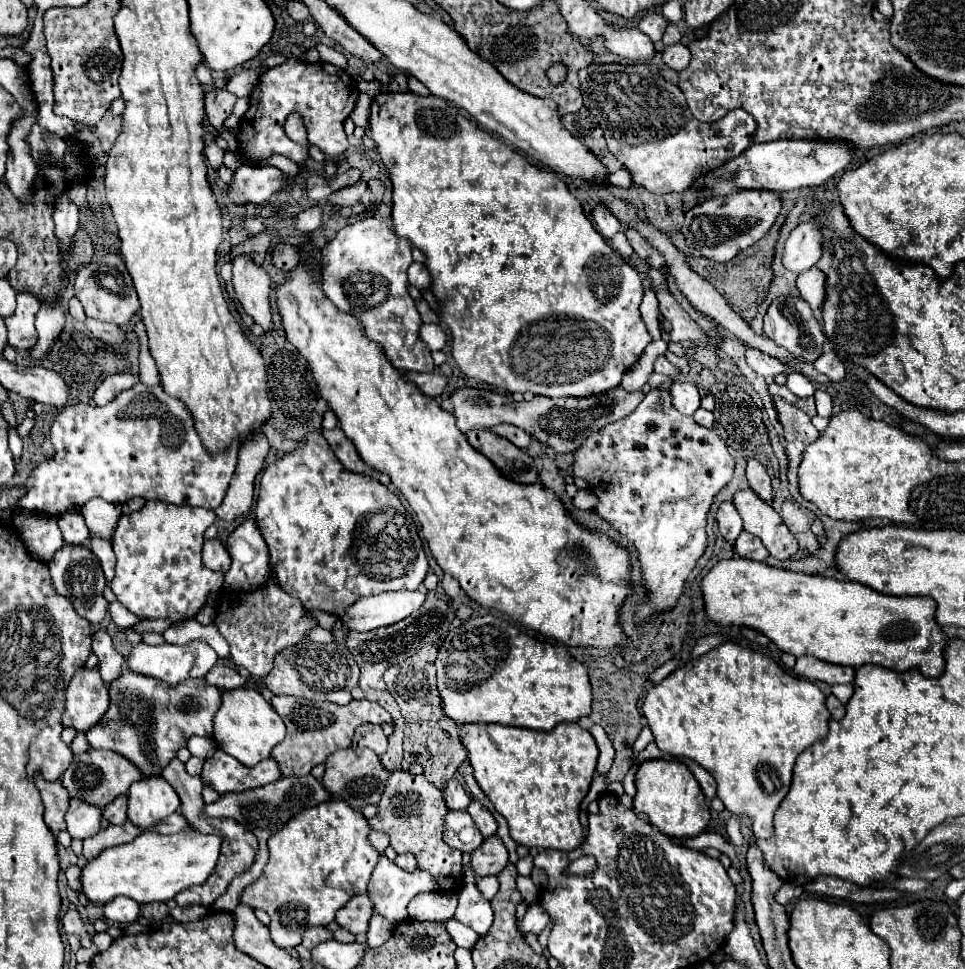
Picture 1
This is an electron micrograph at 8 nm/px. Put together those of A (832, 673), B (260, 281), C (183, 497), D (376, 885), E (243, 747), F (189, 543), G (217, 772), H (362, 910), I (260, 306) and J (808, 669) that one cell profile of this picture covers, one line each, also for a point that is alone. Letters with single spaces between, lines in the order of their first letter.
A J
B I
C
D
E
F
G
H

